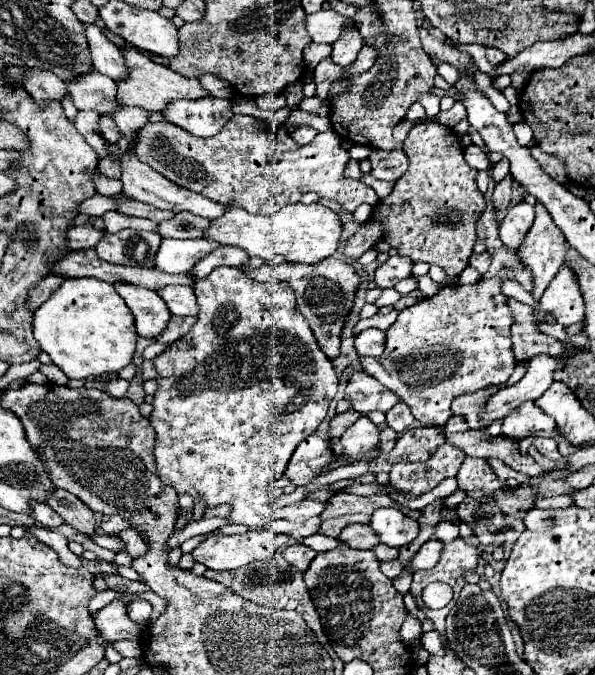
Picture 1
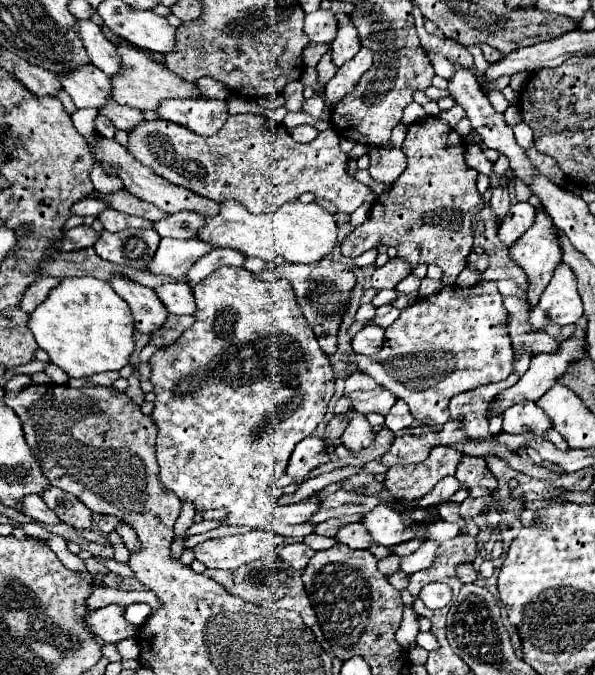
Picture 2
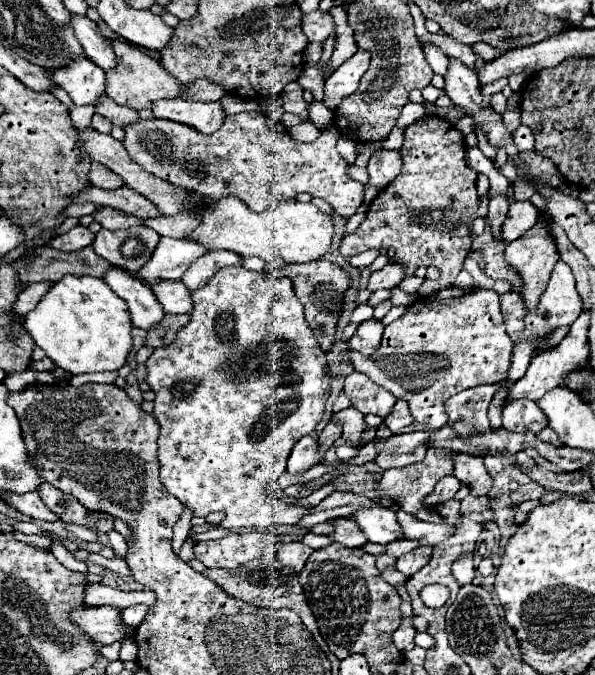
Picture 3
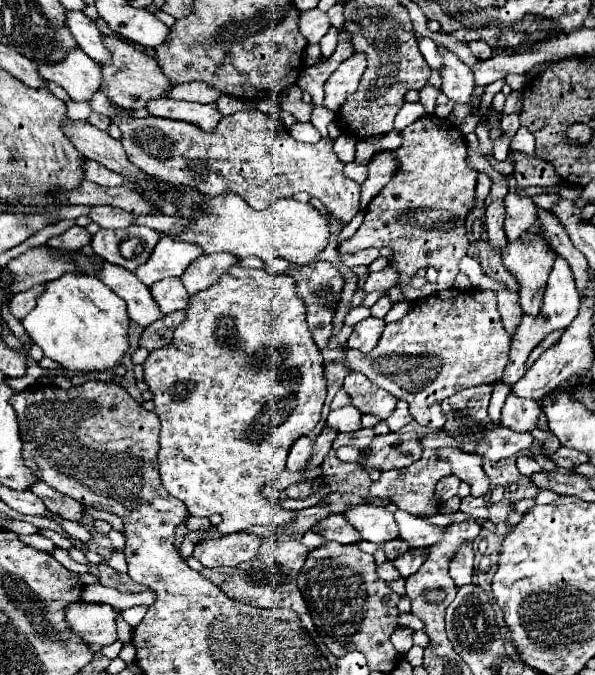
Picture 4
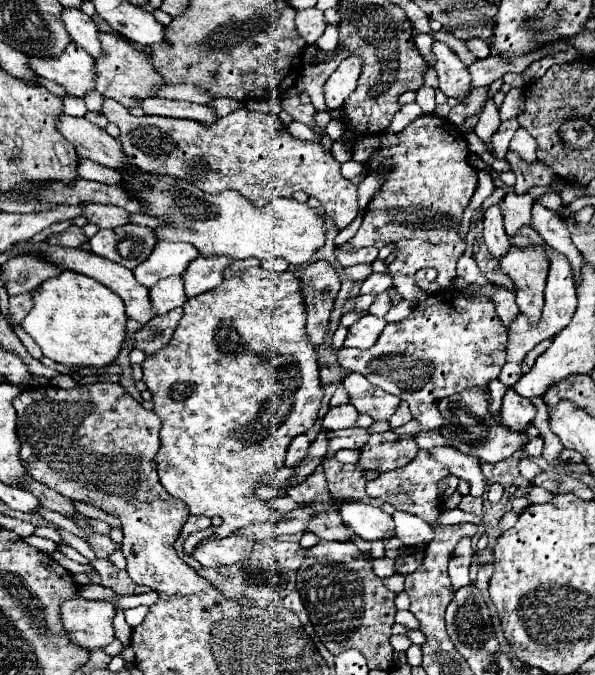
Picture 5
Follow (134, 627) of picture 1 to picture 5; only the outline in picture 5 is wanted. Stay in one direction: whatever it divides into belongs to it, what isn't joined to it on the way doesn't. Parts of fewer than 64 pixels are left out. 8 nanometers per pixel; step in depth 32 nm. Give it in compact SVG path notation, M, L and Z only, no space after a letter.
M82 596L66 600L62 620L74 644L96 650L114 642L114 606L108 602L84 600Z

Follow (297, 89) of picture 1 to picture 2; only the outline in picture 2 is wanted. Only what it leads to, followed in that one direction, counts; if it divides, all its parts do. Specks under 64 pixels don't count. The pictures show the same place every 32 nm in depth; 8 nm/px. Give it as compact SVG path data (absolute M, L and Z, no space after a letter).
M292 82L292 84L288 84L286 88L284 88L284 98L286 98L286 110L290 110L290 112L298 112L298 110L302 110L302 102L304 102L304 96L302 96L302 82Z

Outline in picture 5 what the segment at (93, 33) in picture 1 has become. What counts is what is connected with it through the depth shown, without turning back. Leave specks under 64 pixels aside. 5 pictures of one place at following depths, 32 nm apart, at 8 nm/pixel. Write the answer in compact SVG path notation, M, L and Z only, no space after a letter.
M64 8L62 22L68 28L72 40L78 46L82 46L94 60L104 56L104 50L100 48L100 40L98 40L98 28L90 16L86 16L82 10L76 8Z

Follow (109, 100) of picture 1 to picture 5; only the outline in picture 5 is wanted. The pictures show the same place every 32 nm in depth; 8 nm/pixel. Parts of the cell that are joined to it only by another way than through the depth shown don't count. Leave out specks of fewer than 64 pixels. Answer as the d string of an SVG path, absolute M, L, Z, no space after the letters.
M74 42L64 50L64 56L60 56L60 60L30 58L30 64L32 68L36 68L38 76L54 80L56 84L64 86L66 92L74 98L88 96L88 92L92 92L96 86L94 60Z

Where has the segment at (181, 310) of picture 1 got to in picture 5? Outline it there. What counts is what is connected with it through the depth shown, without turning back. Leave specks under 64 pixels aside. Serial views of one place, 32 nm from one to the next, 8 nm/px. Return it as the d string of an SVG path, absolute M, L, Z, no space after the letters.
M172 276L172 278L164 278L156 282L150 288L150 300L152 300L152 308L156 308L158 314L166 314L174 308L182 308L188 300L182 278Z

